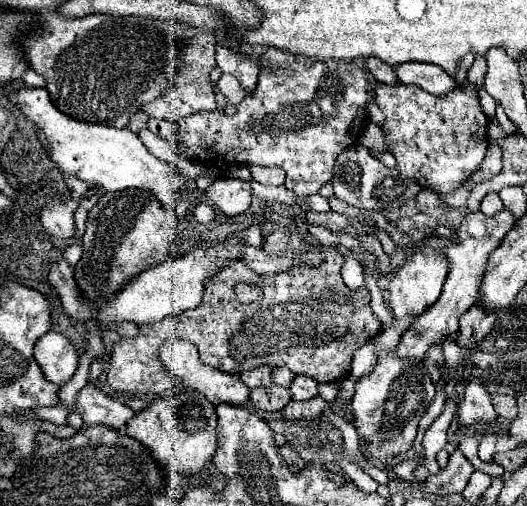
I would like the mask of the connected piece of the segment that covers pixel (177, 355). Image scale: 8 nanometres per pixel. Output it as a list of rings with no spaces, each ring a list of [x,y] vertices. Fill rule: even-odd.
[[[171,338],[167,340],[163,346],[161,346],[161,352],[159,352],[159,358],[163,362],[163,370],[171,376],[175,376],[185,388],[189,390],[195,390],[195,392],[201,392],[209,398],[211,404],[221,404],[221,402],[227,402],[227,404],[243,404],[247,398],[249,398],[249,388],[241,382],[241,378],[237,374],[225,374],[221,370],[215,370],[215,368],[209,368],[205,366],[199,356],[197,356],[197,348],[195,344],[187,342],[187,340],[177,340],[177,338]]]

